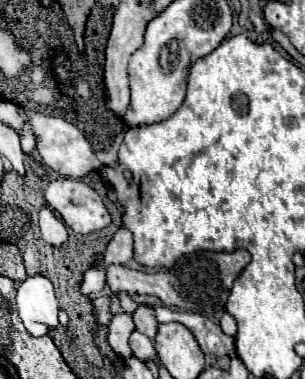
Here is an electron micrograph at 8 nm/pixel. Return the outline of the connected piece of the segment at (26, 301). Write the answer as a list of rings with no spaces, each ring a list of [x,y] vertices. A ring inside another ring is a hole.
[[[34,275],[20,283],[16,305],[20,319],[32,337],[44,337],[58,327],[60,307],[54,295],[54,287],[46,277]]]

